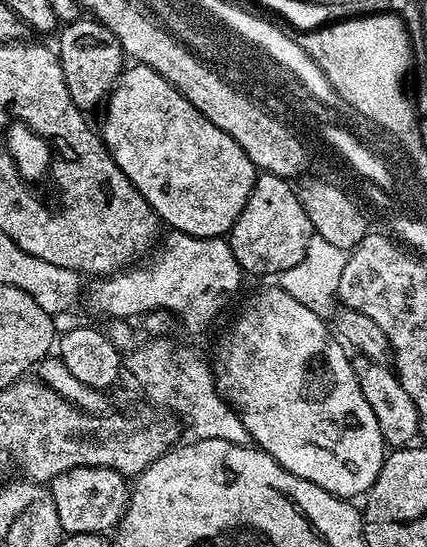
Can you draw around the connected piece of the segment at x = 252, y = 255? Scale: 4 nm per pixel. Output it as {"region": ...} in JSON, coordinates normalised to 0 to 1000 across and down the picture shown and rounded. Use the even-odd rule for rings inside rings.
{"region":[[[609,316],[583,351],[583,366],[574,366],[574,380],[564,380],[564,395],[541,411],[536,441],[571,503],[651,505],[691,483],[705,483],[731,430],[728,404],[714,395],[693,342],[674,327]]]}

